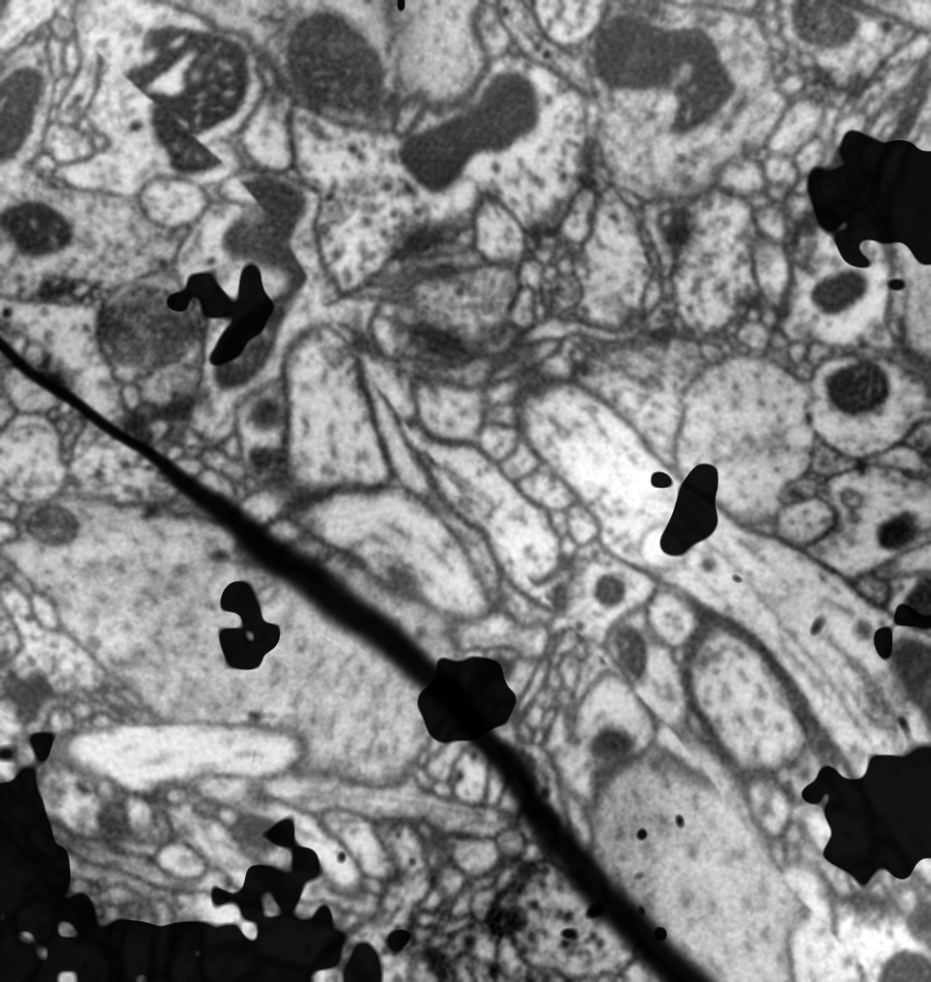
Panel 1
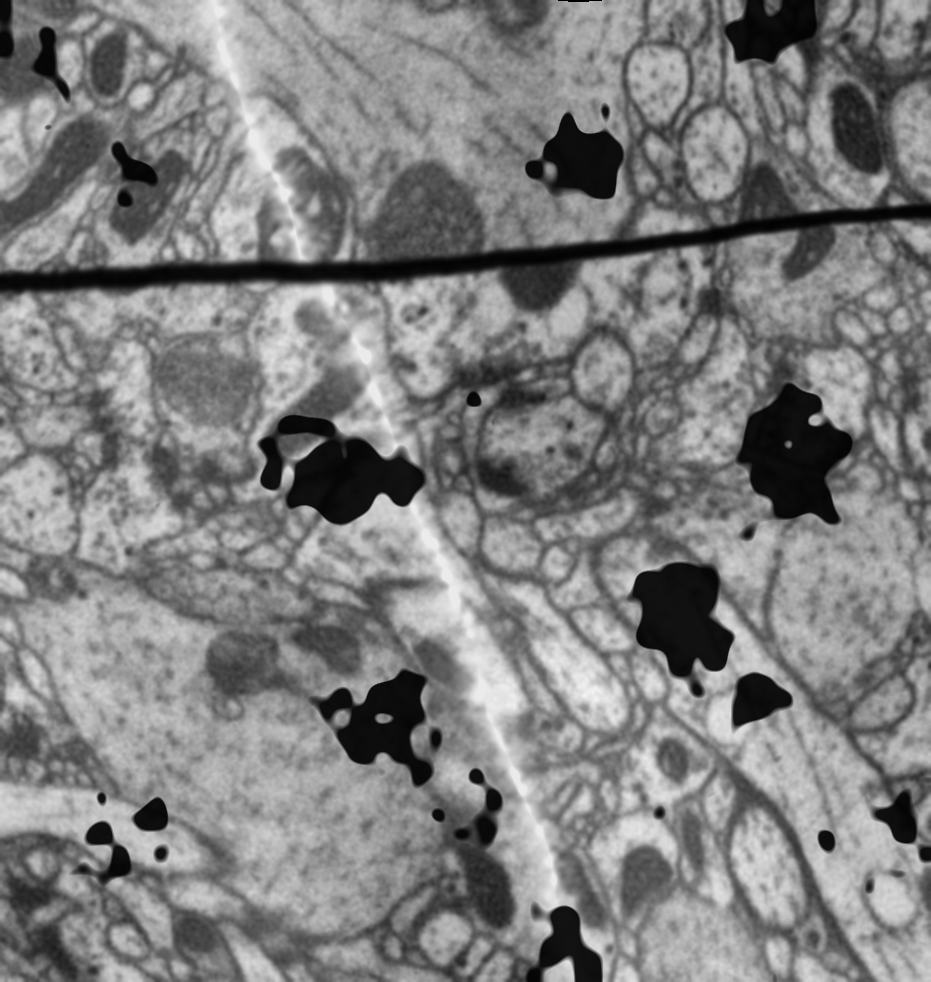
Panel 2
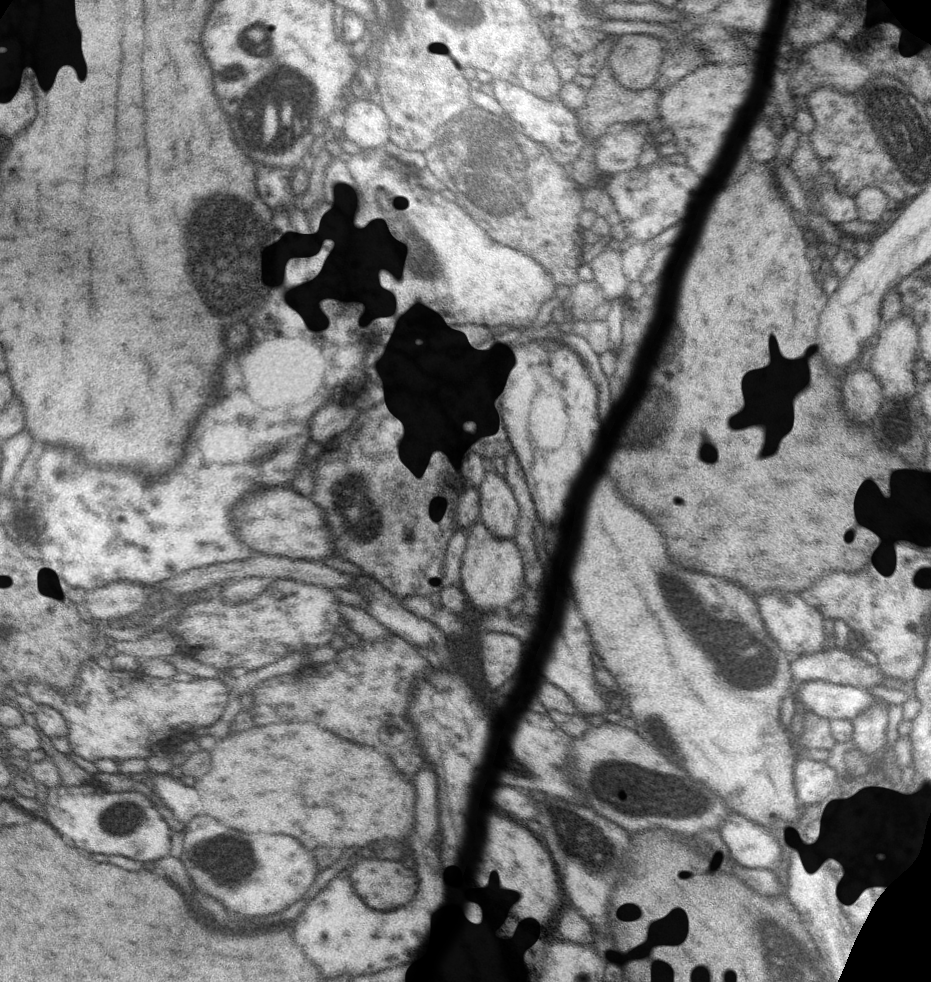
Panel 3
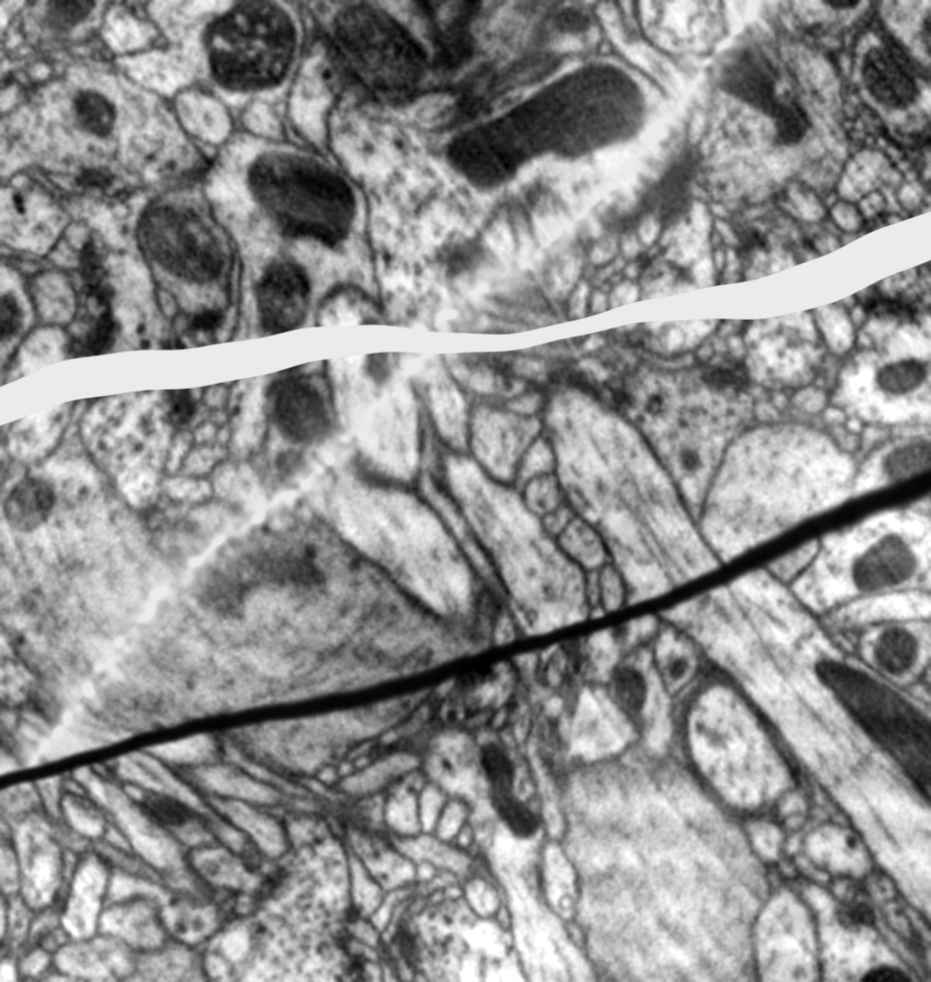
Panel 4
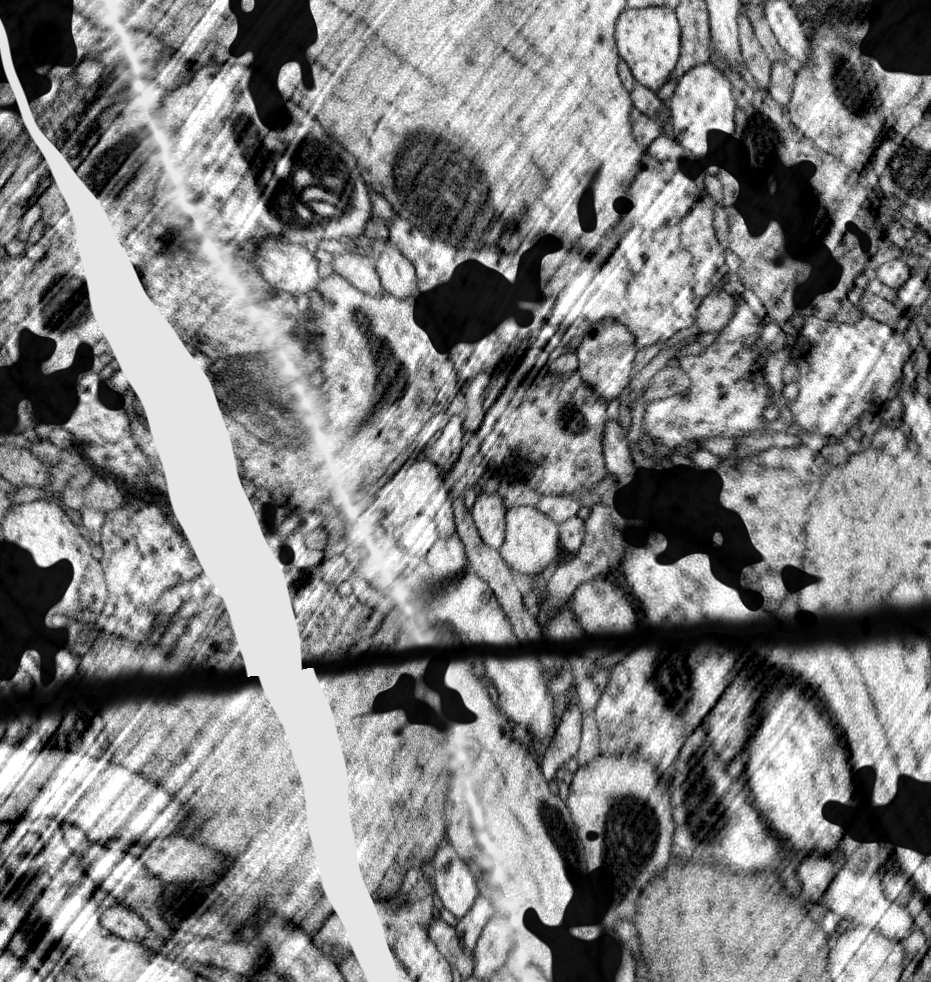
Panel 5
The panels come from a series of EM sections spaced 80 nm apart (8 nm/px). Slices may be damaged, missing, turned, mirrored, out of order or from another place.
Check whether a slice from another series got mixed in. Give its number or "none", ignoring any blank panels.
none

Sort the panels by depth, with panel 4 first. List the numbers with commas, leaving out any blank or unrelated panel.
4, 1, 2, 5, 3

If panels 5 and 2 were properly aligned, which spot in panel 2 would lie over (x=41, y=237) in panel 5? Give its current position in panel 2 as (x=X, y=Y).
(x=94, y=258)

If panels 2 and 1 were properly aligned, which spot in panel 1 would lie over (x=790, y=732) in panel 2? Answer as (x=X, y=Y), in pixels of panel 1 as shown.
(x=728, y=550)

